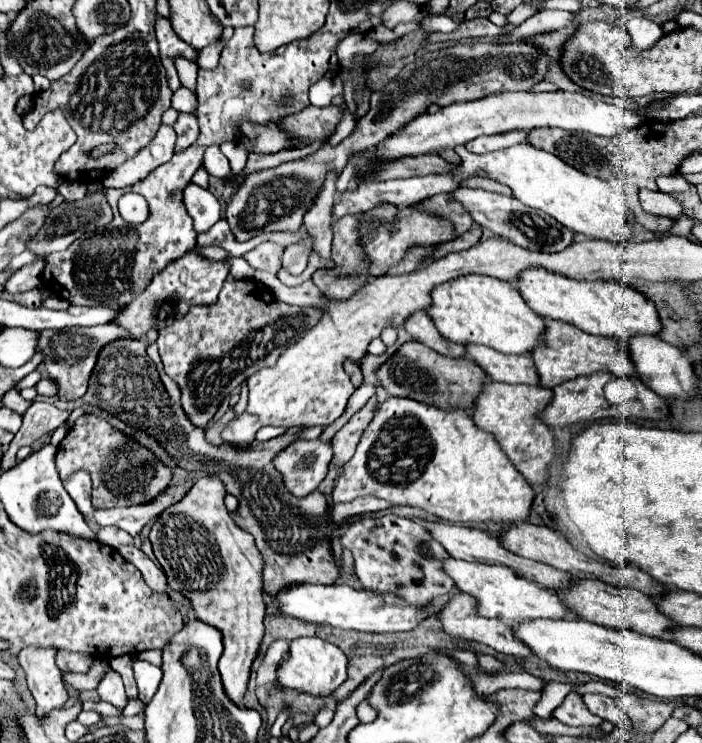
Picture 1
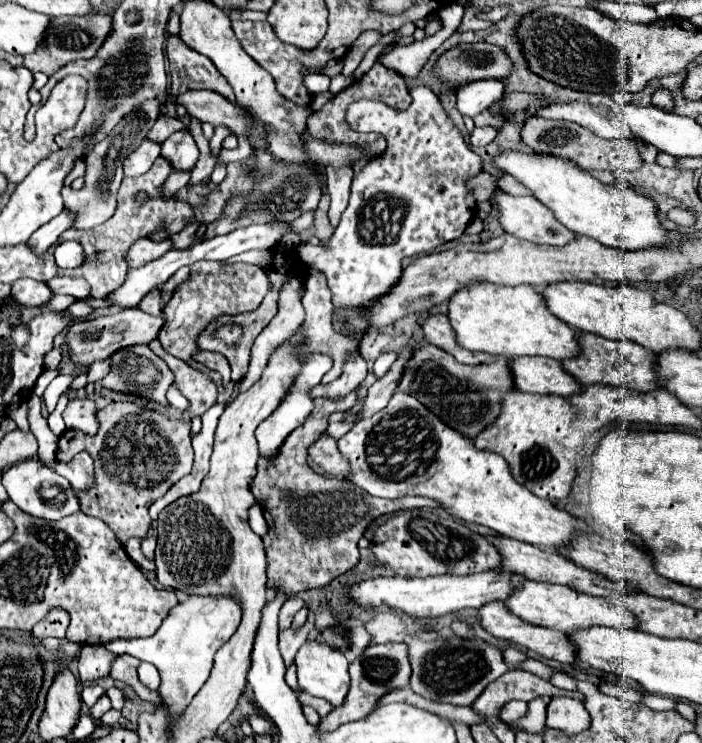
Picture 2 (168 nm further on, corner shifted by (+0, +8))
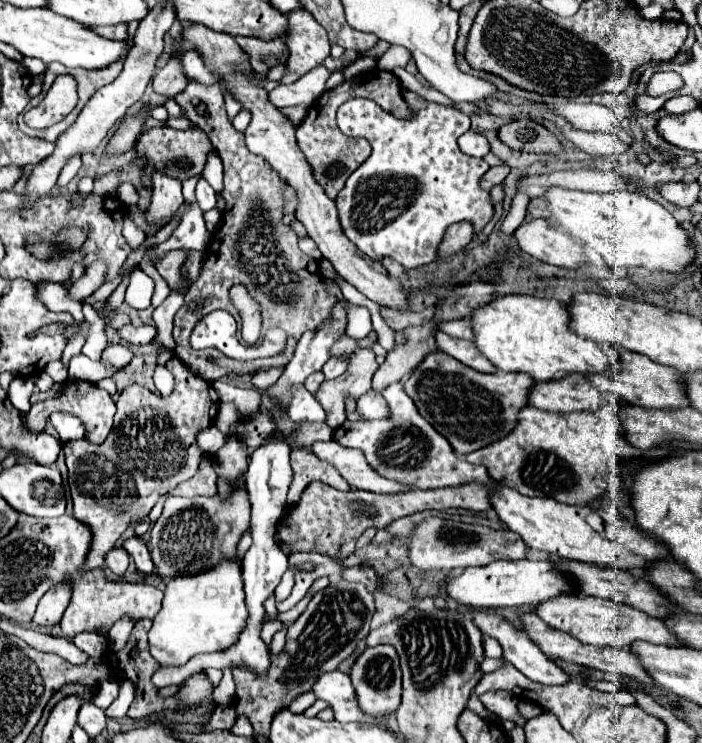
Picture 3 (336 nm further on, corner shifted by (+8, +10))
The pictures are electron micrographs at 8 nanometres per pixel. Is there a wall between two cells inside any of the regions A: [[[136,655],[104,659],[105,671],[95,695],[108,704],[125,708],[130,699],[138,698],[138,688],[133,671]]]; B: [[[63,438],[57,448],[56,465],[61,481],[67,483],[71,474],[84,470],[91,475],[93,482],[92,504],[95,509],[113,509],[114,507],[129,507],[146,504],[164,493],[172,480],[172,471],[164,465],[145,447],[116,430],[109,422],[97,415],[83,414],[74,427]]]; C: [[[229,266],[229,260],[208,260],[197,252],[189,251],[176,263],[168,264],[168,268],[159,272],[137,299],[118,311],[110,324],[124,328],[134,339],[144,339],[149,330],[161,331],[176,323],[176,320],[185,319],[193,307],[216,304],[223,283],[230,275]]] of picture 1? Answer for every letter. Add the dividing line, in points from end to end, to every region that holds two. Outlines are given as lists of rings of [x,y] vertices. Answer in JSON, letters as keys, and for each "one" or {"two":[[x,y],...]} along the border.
{"A":{"two":[[110,659],[109,664],[120,676],[129,699]]},"B":"one","C":"one"}

